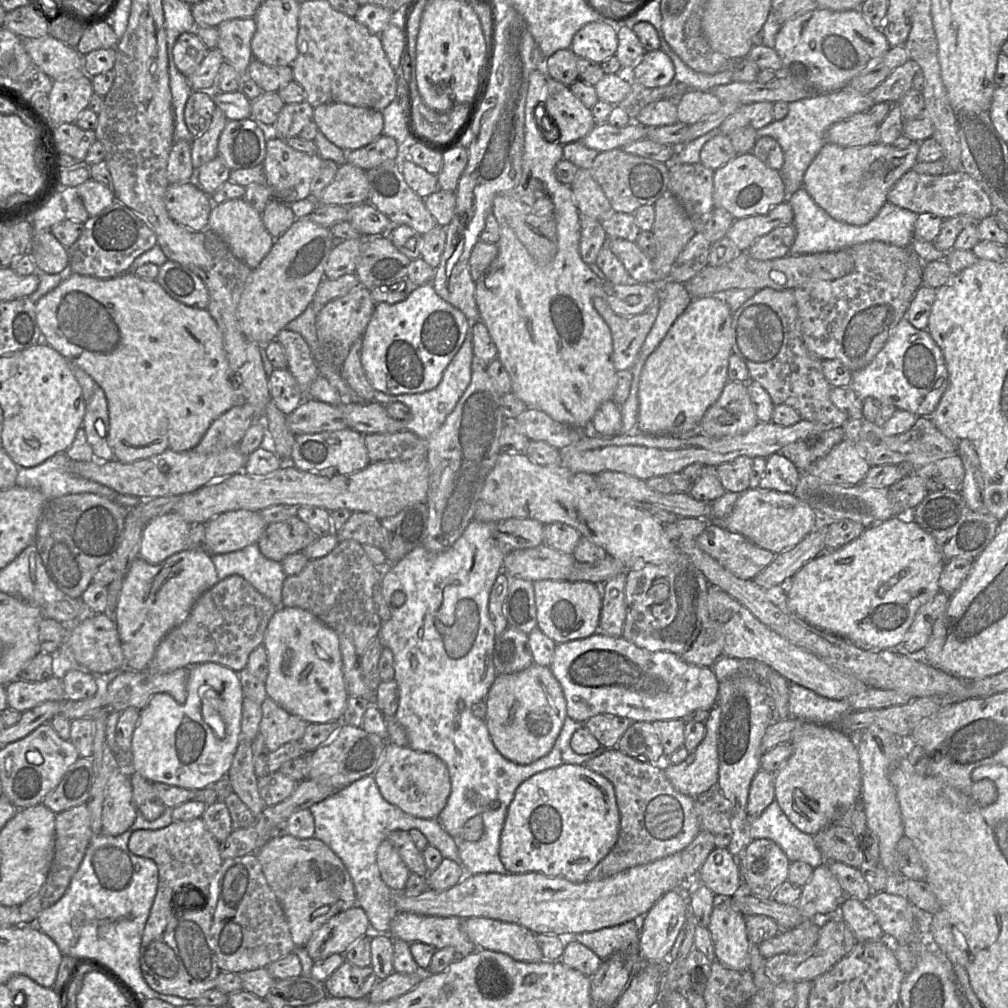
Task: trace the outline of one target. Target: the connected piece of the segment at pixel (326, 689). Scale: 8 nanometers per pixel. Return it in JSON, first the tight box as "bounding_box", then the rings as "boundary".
{"bounding_box":[263,607,349,723],"boundary":[[[279,607],[269,620],[263,645],[268,656],[267,696],[307,723],[341,722],[349,695],[336,632],[311,612]]]}

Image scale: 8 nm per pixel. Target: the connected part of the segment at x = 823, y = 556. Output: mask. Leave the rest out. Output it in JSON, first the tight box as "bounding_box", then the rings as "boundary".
{"bounding_box":[786,516,947,651],"boundary":[[[894,516],[865,528],[864,531],[851,542],[843,545],[839,549],[824,551],[803,565],[786,585],[788,605],[794,614],[808,624],[843,637],[861,649],[870,651],[901,649],[901,645],[906,638],[908,629],[911,626],[918,609],[923,604],[930,601],[940,591],[939,578],[946,561],[947,560],[943,557],[935,539],[929,533],[908,516]]]}

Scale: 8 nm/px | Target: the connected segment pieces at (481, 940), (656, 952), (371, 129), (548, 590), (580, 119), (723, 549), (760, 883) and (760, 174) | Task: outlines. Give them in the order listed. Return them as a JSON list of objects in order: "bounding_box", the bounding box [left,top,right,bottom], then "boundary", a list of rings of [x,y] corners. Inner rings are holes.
[{"bounding_box":[463,917,544,962],"boundary":[[[469,917],[463,920],[463,930],[477,949],[504,953],[522,962],[544,960],[536,934],[519,924]]]},{"bounding_box":[639,890,689,963],"boundary":[[[683,890],[664,894],[640,919],[639,949],[645,962],[666,963],[689,913]]]},{"bounding_box":[313,103,383,151],"boundary":[[[325,103],[313,109],[313,121],[319,131],[345,151],[374,142],[383,133],[382,112],[345,103]]]},{"bounding_box":[534,580,603,645],"boundary":[[[540,580],[534,582],[537,628],[557,645],[588,638],[599,631],[603,595],[600,585],[592,582]]]},{"bounding_box":[543,78,596,145],"boundary":[[[547,78],[543,100],[544,115],[552,118],[558,126],[558,130],[554,130],[554,141],[562,145],[582,141],[596,125],[591,109],[568,86],[553,78]]]},{"bounding_box":[696,522,776,579],"boundary":[[[712,522],[707,523],[696,542],[704,552],[741,579],[753,579],[776,556],[743,535]]]},{"bounding_box":[740,839,791,899],"boundary":[[[770,839],[748,840],[740,861],[741,878],[750,894],[771,899],[780,885],[788,881],[791,862]]]},{"bounding_box":[714,152,786,219],"boundary":[[[752,152],[739,153],[714,171],[714,207],[727,210],[734,219],[766,214],[786,201],[786,189],[779,170],[766,166]]]}]

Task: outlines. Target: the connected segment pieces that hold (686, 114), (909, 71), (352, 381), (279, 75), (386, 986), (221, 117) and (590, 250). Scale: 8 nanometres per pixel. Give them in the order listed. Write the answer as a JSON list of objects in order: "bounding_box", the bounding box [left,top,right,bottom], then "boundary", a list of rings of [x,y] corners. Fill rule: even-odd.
[{"bounding_box":[676,90,722,125],"boundary":[[[686,90],[676,100],[677,122],[692,125],[719,110],[722,102],[712,93]]]},{"bounding_box":[868,59,921,103],"boundary":[[[909,59],[895,68],[881,84],[868,92],[868,96],[875,103],[898,102],[912,88],[913,77],[918,71],[921,69],[917,62]]]},{"bounding_box":[341,338,376,402],"boundary":[[[362,338],[356,341],[342,365],[341,375],[348,386],[363,402],[374,401],[376,389],[368,380],[361,363]]]},{"bounding_box":[246,59,293,92],"boundary":[[[253,59],[246,72],[263,92],[278,92],[283,86],[293,81],[291,66],[269,66]]]},{"bounding_box":[368,971,426,1003],"boundary":[[[426,971],[413,974],[393,972],[387,978],[379,980],[368,995],[373,1003],[384,1003],[406,994],[423,979]]]},{"bounding_box":[191,107,228,170],"boundary":[[[216,107],[208,129],[191,142],[192,165],[195,170],[218,156],[218,142],[228,120],[223,111]]]},{"bounding_box":[579,215,608,265],"boundary":[[[580,215],[579,252],[583,261],[590,265],[596,262],[600,249],[606,245],[608,236],[601,222]]]}]

